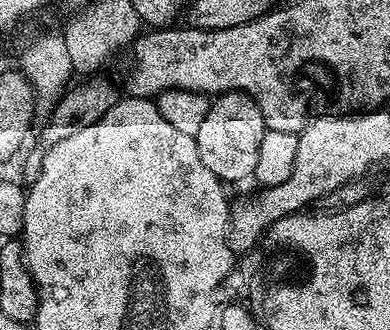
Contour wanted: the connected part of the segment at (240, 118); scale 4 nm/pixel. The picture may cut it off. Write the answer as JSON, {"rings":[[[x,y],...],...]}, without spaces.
{"rings":[[[227,91],[216,96],[209,104],[207,113],[195,136],[197,151],[213,175],[226,184],[251,179],[256,171],[258,150],[266,127],[257,103],[248,94]]]}

